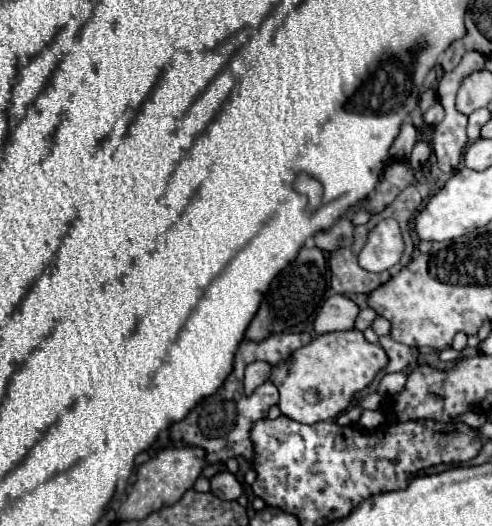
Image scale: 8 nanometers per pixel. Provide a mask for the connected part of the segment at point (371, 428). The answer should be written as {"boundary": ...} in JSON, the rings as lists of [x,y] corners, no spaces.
{"boundary":[[[363,410],[363,416],[359,420],[365,432],[375,432],[383,422],[385,422],[385,414],[379,410]]]}

